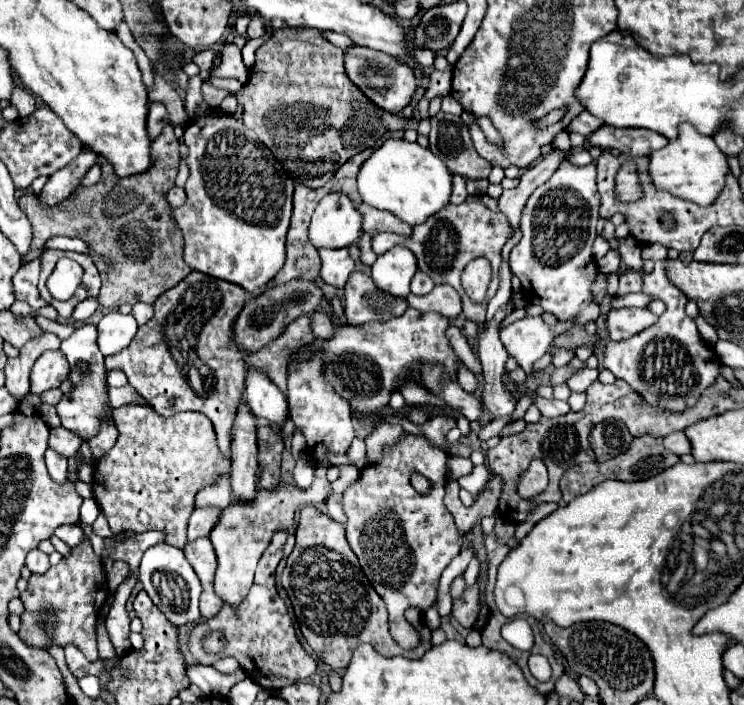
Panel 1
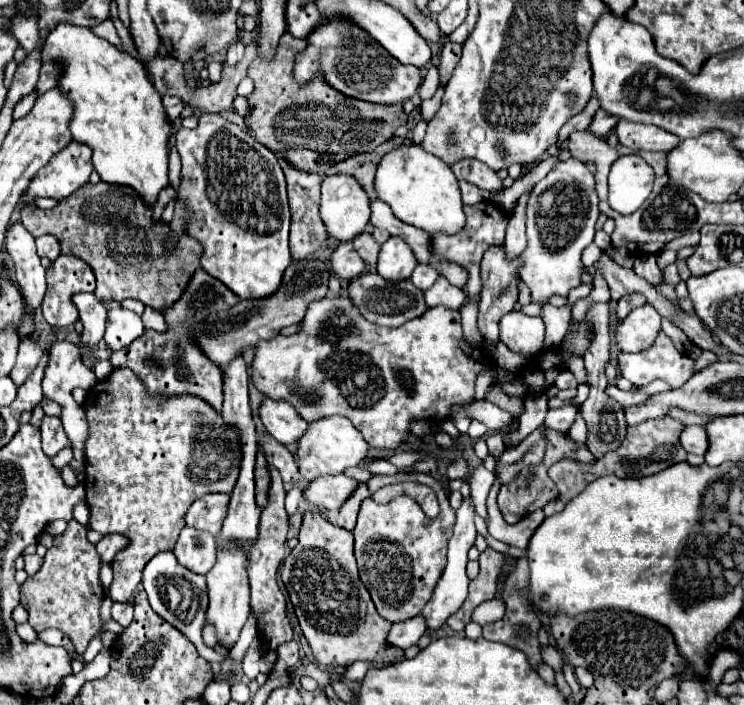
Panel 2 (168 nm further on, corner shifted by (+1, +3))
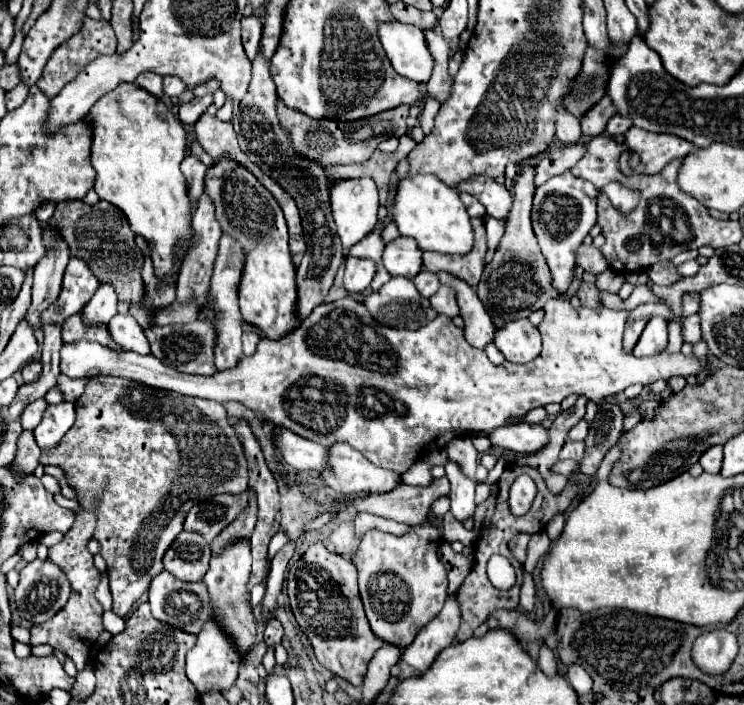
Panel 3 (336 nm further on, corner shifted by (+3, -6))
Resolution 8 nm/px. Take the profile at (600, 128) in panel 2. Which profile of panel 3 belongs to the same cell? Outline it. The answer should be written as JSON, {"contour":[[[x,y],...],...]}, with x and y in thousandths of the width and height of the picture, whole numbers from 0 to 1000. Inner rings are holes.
{"contour":[[[828,162],[828,165],[817,173],[815,187],[817,187],[820,193],[831,193],[831,190],[839,190],[847,179],[849,179],[849,170],[847,170],[847,167],[839,167],[836,162]]]}

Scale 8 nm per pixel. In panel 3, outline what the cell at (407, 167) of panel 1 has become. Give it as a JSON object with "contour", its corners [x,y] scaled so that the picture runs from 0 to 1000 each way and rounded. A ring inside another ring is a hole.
{"contour":[[[556,250],[543,252],[535,261],[530,289],[527,289],[527,312],[535,318],[538,332],[554,335],[567,355],[581,355],[591,360],[629,360],[637,346],[637,329],[632,318],[632,306],[618,287],[618,278],[610,267],[602,267],[589,252]]]}

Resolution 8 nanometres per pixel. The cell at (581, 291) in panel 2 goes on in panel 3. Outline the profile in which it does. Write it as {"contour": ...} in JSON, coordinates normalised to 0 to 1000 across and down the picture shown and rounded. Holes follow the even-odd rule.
{"contour":[[[817,380],[808,390],[802,393],[800,400],[801,407],[805,411],[816,413],[824,417],[829,417],[837,404],[837,389]]]}

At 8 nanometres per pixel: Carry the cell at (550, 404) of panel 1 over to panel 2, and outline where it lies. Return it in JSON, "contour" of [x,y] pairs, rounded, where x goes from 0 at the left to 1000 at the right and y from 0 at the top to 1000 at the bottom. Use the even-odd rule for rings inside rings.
{"contour":[[[758,574],[758,577],[750,577],[750,580],[737,580],[731,603],[737,603],[739,609],[761,614],[766,609],[766,603],[772,600],[772,594],[774,594],[774,577]]]}

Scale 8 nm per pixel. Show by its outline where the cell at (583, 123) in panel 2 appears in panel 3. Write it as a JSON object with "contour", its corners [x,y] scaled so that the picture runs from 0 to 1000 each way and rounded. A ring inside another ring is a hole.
{"contour":[[[812,136],[788,165],[782,173],[782,190],[796,196],[796,193],[804,193],[812,187],[817,170],[828,162],[828,153],[823,150],[823,142],[817,136]]]}

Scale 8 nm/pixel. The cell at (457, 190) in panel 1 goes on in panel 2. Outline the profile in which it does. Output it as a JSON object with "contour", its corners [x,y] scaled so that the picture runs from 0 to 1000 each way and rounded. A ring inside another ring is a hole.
{"contour":[[[618,257],[618,271],[621,271],[621,285],[626,291],[637,291],[637,288],[645,288],[651,282],[651,271],[626,260],[626,257]]]}

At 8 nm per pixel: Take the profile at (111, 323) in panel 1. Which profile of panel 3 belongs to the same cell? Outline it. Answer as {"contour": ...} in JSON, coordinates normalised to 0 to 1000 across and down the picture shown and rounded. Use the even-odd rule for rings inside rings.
{"contour":[[[156,445],[145,457],[145,468],[148,468],[153,485],[161,488],[167,496],[175,496],[183,502],[199,502],[202,499],[194,468],[177,445]]]}

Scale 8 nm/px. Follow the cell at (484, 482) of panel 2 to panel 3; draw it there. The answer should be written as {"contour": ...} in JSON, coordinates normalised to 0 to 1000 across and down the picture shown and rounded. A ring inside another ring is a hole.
{"contour":[[[616,618],[599,633],[602,650],[618,655],[618,664],[624,667],[626,675],[640,681],[640,661],[642,661],[642,638],[634,630],[632,618]]]}

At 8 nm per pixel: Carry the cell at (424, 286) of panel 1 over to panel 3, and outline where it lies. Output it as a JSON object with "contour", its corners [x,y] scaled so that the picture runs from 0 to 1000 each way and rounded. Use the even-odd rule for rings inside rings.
{"contour":[[[567,383],[567,386],[556,394],[556,406],[562,409],[562,414],[565,414],[570,423],[578,423],[581,417],[589,414],[591,397],[586,394],[586,389],[581,389],[581,386],[575,386],[575,383]]]}

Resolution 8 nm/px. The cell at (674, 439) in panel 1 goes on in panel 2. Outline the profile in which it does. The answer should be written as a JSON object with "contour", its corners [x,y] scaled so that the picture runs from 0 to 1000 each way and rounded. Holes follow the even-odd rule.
{"contour":[[[944,603],[919,606],[919,611],[914,617],[914,631],[919,634],[922,643],[946,645],[952,637],[952,620],[949,620],[949,611],[944,609]]]}

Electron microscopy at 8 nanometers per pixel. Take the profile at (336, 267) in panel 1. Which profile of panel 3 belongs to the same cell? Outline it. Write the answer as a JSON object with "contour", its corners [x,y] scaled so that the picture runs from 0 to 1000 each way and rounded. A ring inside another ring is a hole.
{"contour":[[[468,366],[465,369],[465,389],[462,389],[462,409],[468,414],[489,414],[505,389],[505,374],[492,366]]]}

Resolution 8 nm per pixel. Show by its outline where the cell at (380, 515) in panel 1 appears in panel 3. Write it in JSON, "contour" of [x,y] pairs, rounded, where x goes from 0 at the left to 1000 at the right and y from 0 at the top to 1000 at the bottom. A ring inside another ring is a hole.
{"contour":[[[581,740],[570,746],[556,746],[543,760],[513,757],[497,752],[489,757],[484,777],[476,789],[481,806],[484,845],[489,854],[492,877],[500,896],[522,913],[546,919],[565,891],[591,871],[599,845],[602,823],[594,797],[589,794],[589,774],[597,769],[591,749]]]}

